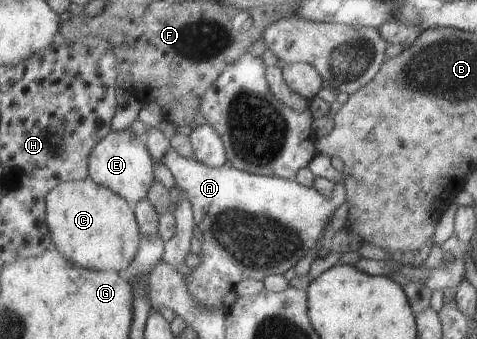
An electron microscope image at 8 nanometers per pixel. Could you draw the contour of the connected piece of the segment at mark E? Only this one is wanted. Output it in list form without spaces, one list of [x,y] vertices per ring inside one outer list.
[[[131,129],[110,131],[93,147],[88,159],[88,175],[97,185],[111,189],[113,193],[122,195],[127,203],[134,205],[141,199],[148,199],[149,189],[155,183],[155,163],[147,147],[143,147]]]

